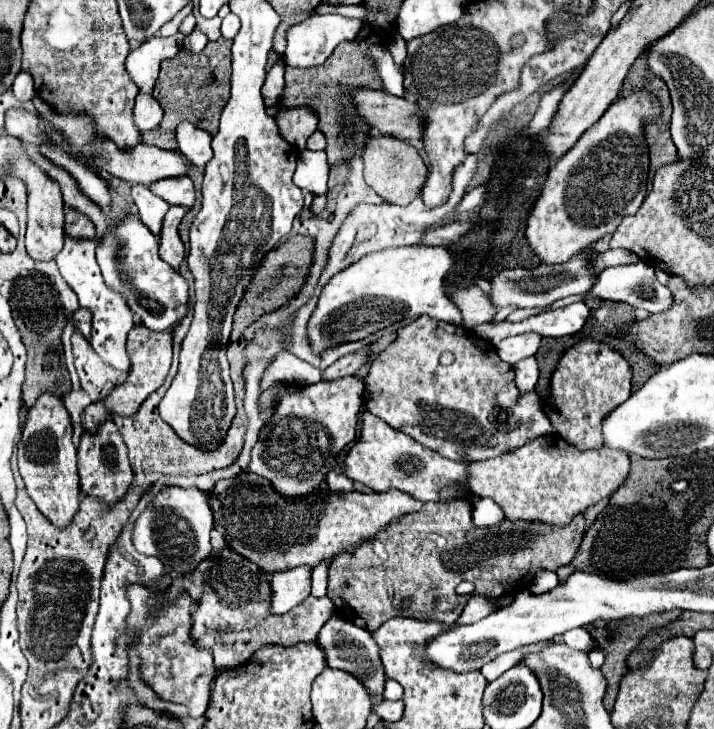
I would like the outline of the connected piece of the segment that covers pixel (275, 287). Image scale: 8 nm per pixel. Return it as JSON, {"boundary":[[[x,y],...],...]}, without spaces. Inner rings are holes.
{"boundary":[[[296,235],[266,255],[266,259],[262,261],[262,267],[258,269],[258,273],[250,281],[250,287],[248,287],[246,295],[242,297],[242,303],[238,305],[238,309],[234,313],[234,327],[230,333],[230,341],[236,341],[242,335],[242,331],[252,321],[256,321],[260,315],[286,305],[296,295],[304,277],[308,275],[308,267],[312,261],[312,247],[314,247],[314,241],[310,237]]]}

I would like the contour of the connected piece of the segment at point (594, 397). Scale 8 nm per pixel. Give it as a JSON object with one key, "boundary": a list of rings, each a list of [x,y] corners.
{"boundary":[[[580,341],[564,353],[550,381],[550,397],[544,401],[544,413],[556,433],[576,449],[602,447],[600,421],[622,401],[630,397],[632,371],[624,357],[604,343]]]}

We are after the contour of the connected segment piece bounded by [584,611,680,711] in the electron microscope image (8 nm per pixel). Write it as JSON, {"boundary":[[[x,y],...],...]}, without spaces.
{"boundary":[[[668,611],[668,613],[662,613],[662,615],[646,615],[642,619],[620,619],[620,621],[598,621],[598,623],[588,623],[584,629],[590,633],[592,637],[592,647],[594,649],[602,649],[606,653],[606,661],[602,665],[602,675],[606,677],[608,681],[608,687],[606,687],[606,697],[604,697],[604,707],[608,711],[614,709],[614,699],[616,699],[616,693],[618,693],[618,685],[620,685],[620,679],[622,675],[626,673],[626,657],[630,655],[632,649],[638,647],[640,639],[654,627],[664,627],[666,623],[670,623],[672,619],[676,619],[680,615],[680,611]]]}

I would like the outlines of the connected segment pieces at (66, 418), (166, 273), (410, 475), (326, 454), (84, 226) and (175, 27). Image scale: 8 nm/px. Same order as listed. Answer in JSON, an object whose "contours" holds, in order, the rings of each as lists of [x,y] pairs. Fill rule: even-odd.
{"contours":[[[[42,393],[40,399],[36,399],[36,403],[26,411],[26,423],[18,443],[18,469],[36,507],[54,525],[66,527],[78,511],[80,481],[70,415],[64,407],[64,401],[54,397],[52,393]]],[[[120,213],[116,221],[98,239],[96,259],[102,269],[106,285],[120,293],[130,309],[142,317],[142,323],[152,331],[172,329],[184,315],[188,305],[188,285],[158,255],[158,239],[142,223],[138,215]]],[[[362,411],[360,437],[354,441],[344,459],[344,475],[366,485],[372,491],[400,489],[420,501],[438,501],[438,491],[450,483],[464,483],[468,477],[466,463],[450,461],[416,443],[410,435],[392,429],[376,415]]],[[[344,377],[332,383],[302,387],[276,383],[272,389],[276,391],[274,413],[262,427],[260,439],[252,449],[250,471],[270,479],[282,495],[308,495],[332,469],[334,457],[354,441],[358,411],[364,403],[364,385],[354,377]]],[[[66,209],[66,233],[72,237],[96,237],[94,223],[76,209]]],[[[190,1],[190,3],[182,8],[172,20],[165,23],[160,29],[161,36],[168,37],[177,33],[184,18],[192,13],[193,7],[193,2]]]]}

